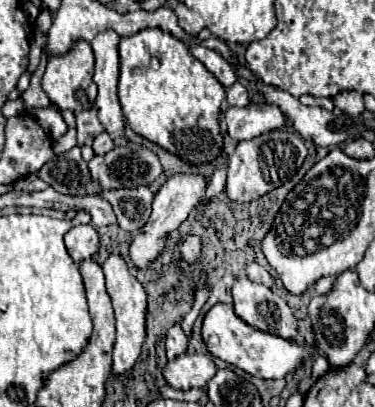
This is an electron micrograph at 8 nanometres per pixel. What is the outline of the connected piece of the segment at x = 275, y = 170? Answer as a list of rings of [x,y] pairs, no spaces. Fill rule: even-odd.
[[[274,129],[256,139],[240,141],[234,155],[228,159],[228,181],[226,181],[228,197],[240,203],[260,199],[268,191],[290,181],[292,175],[302,167],[306,155],[308,151],[304,147],[302,137],[286,129]]]

